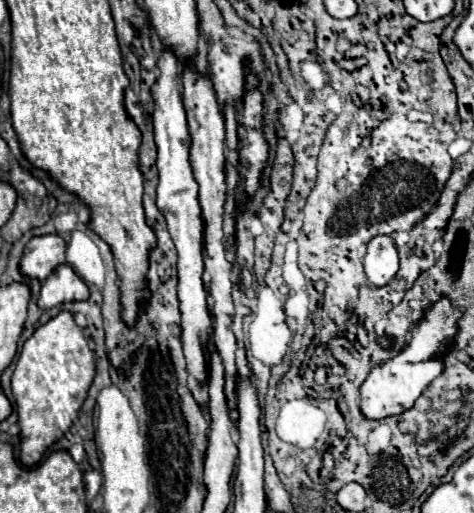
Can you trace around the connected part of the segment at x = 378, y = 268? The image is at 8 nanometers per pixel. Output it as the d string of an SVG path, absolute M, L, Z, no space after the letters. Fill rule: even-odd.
M378 235L368 241L364 255L364 271L372 285L386 285L398 271L398 251L390 237Z

